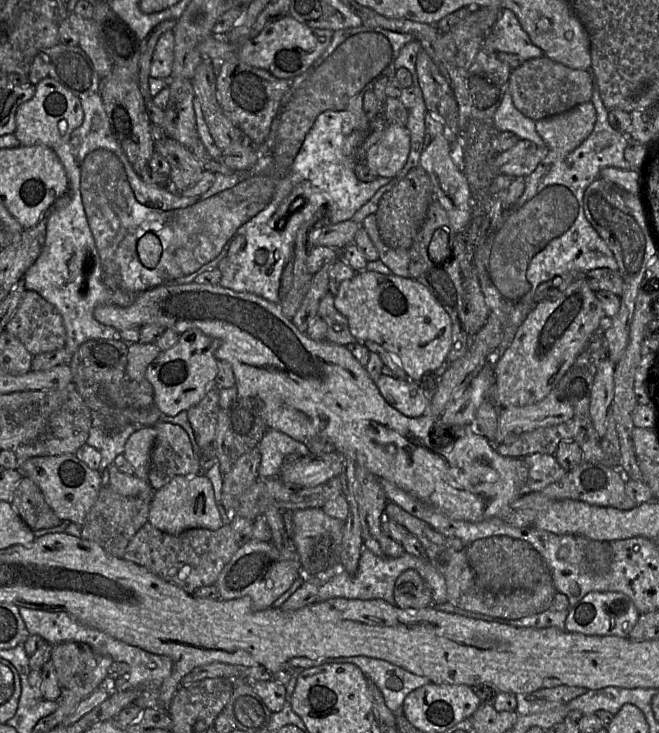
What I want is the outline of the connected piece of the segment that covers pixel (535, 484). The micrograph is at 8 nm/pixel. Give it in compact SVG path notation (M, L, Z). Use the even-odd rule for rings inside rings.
M535 453L522 459L527 466L527 478L521 487L521 495L541 491L567 473L552 454Z

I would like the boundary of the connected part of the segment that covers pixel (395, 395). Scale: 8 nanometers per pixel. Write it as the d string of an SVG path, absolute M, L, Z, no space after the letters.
M381 374L374 383L385 401L404 416L415 418L424 415L429 397L416 382Z

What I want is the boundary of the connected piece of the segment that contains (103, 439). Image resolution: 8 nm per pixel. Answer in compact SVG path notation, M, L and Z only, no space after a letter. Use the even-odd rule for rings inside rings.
M131 423L127 425L120 433L116 435L107 435L98 427L91 427L86 444L97 449L101 454L101 463L98 471L101 474L102 487L108 486L109 472L107 470L114 459L124 453L125 444L132 433L148 427L140 423Z

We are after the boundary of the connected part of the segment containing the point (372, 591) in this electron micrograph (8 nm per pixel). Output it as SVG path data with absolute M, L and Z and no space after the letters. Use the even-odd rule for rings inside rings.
M366 547L362 548L357 572L349 574L341 569L337 570L319 589L316 602L331 598L382 599L396 605L393 597L394 584L398 576L408 569L416 570L428 585L432 592L433 606L447 613L461 615L461 609L447 602L445 578L426 558L419 558L407 552L396 558L379 557Z

